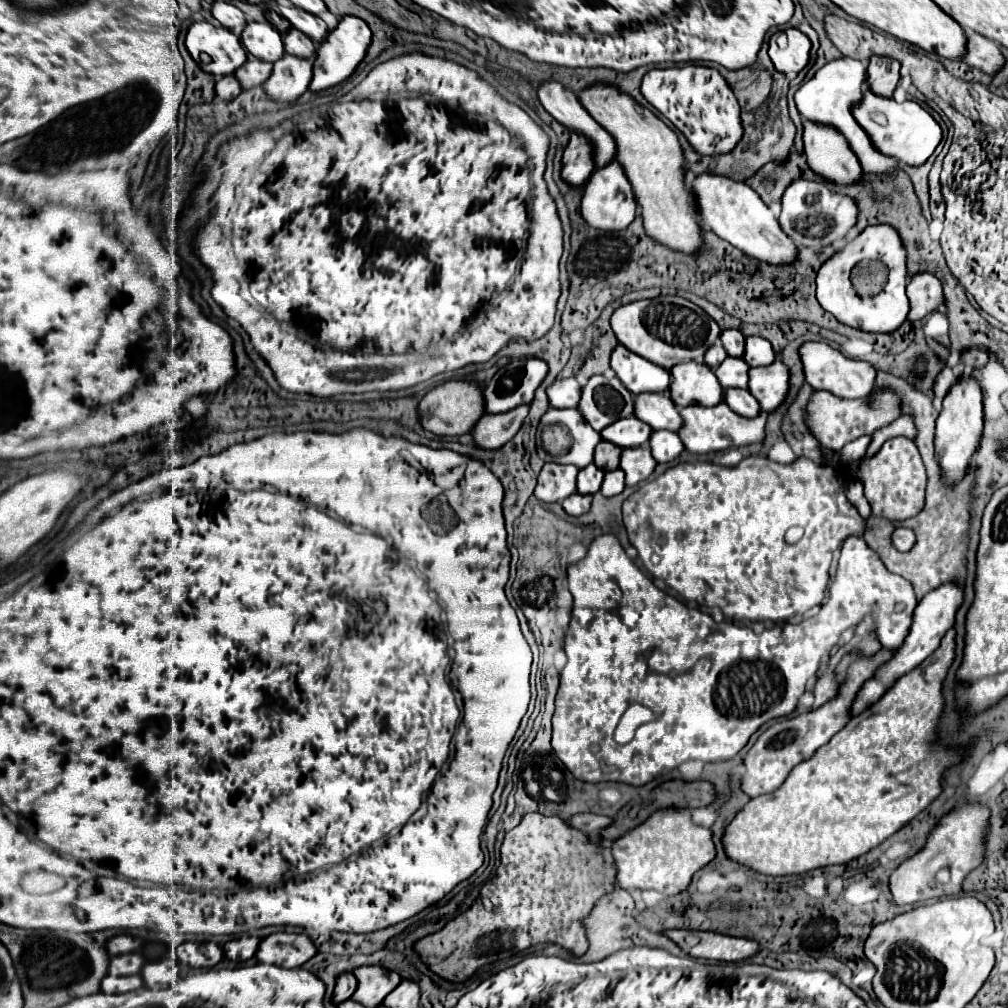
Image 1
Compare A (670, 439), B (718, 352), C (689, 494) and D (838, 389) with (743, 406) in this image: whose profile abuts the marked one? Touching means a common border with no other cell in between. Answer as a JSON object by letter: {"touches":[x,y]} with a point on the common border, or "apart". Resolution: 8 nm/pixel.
{"A":"apart","B":"apart","C":"apart","D":"apart"}

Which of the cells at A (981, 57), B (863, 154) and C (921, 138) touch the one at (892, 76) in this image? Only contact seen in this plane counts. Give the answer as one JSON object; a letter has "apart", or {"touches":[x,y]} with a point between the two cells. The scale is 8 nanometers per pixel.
{"A":"apart","B":{"touches":[865,75]},"C":{"touches":[877,94]}}

